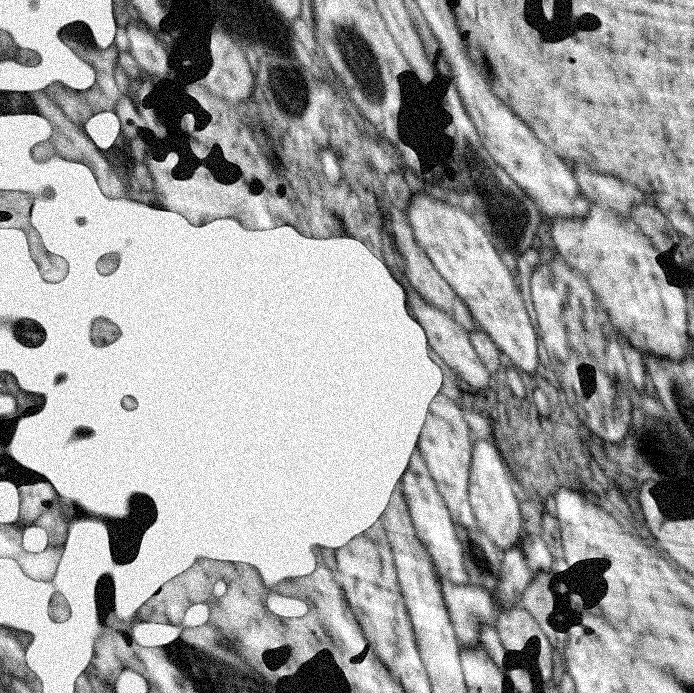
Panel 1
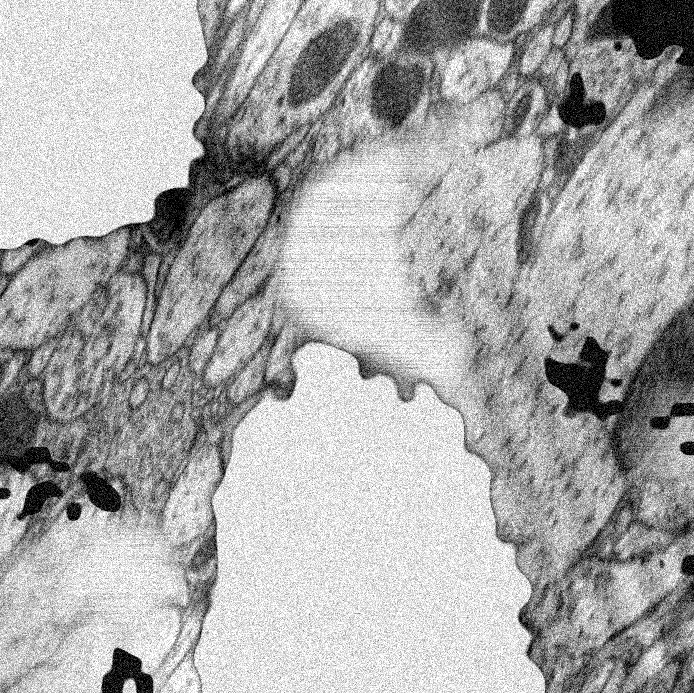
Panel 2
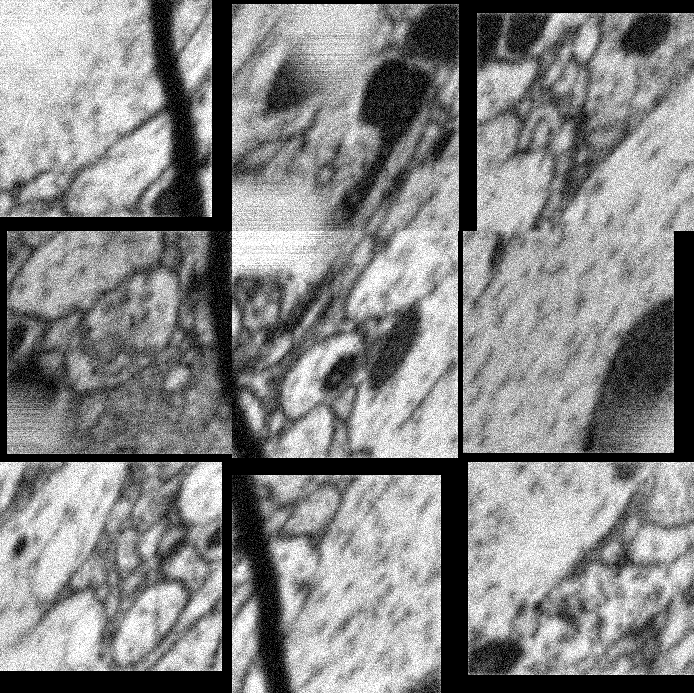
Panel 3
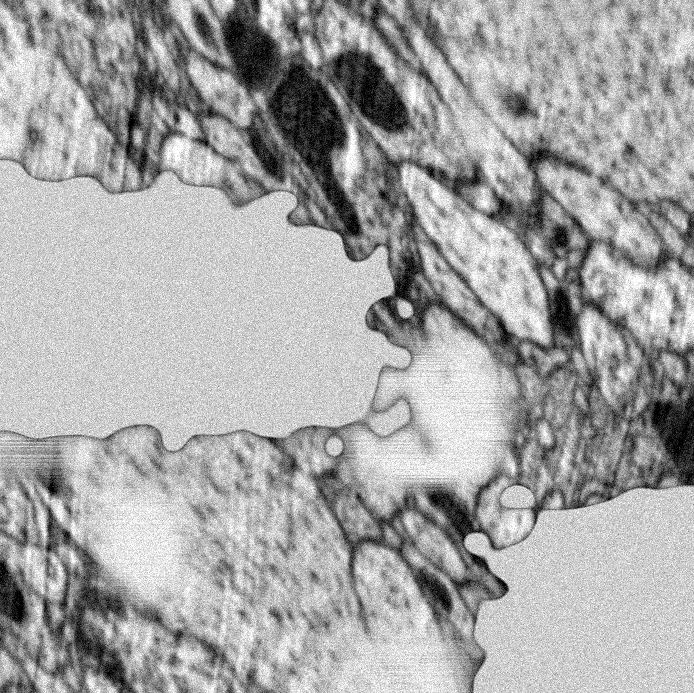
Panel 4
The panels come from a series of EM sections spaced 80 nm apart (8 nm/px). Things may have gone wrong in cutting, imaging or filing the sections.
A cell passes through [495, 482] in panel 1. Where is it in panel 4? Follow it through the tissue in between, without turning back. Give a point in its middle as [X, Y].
[506, 519]

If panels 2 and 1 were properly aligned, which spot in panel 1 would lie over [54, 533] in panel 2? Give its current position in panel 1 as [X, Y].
[627, 543]

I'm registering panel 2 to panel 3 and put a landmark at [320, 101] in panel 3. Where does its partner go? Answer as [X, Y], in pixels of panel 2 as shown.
[326, 103]

